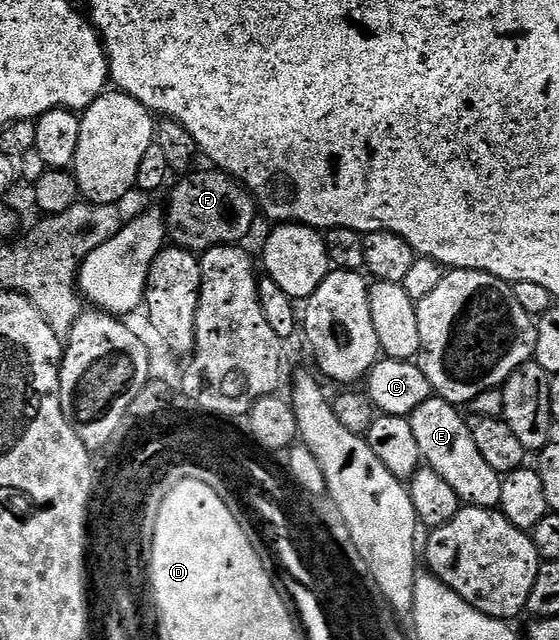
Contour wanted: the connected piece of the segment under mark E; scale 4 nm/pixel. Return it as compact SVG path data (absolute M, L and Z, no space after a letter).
M429 398L416 405L409 417L413 438L426 467L438 474L459 496L471 506L491 508L498 503L500 477L481 458L471 438L468 421L459 417L460 409L448 400Z

